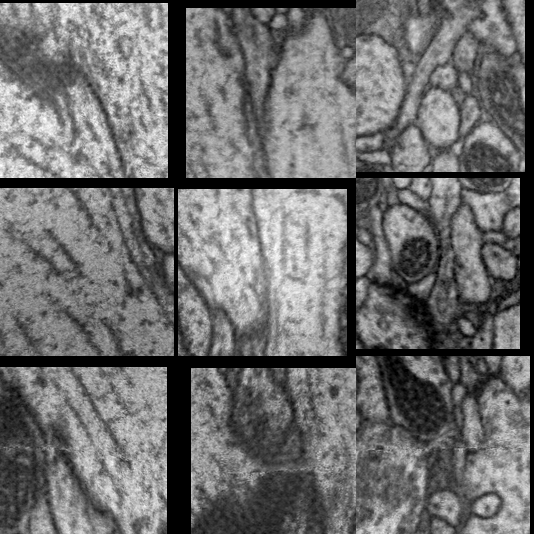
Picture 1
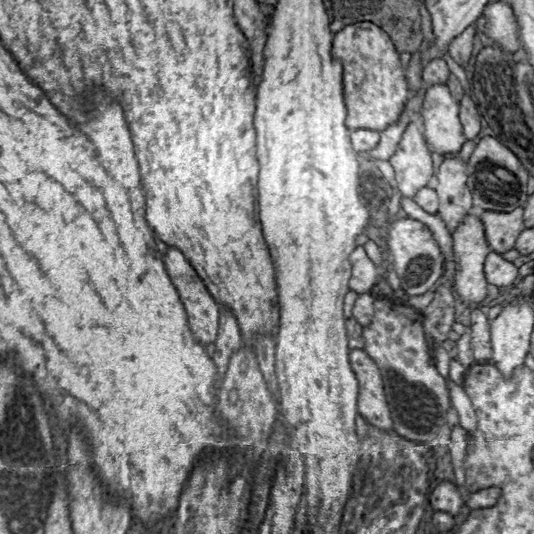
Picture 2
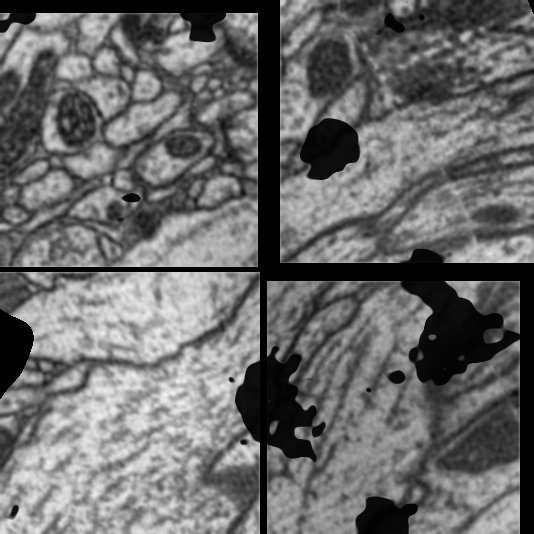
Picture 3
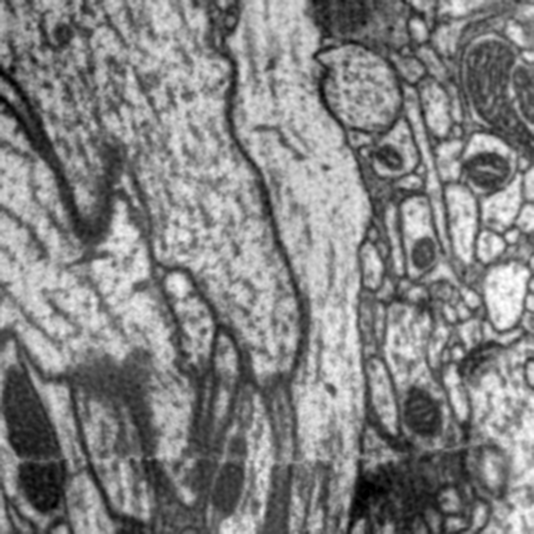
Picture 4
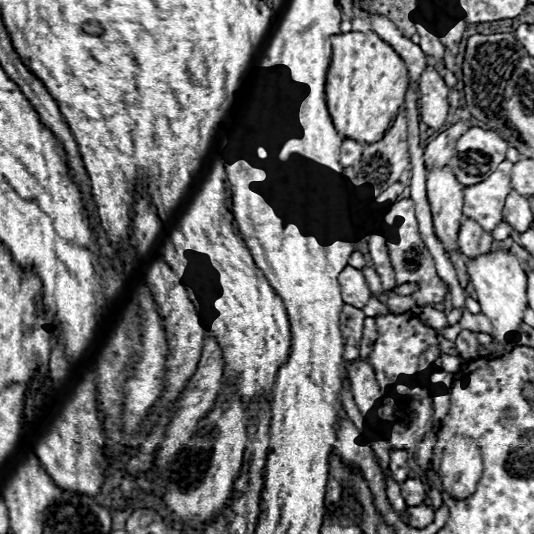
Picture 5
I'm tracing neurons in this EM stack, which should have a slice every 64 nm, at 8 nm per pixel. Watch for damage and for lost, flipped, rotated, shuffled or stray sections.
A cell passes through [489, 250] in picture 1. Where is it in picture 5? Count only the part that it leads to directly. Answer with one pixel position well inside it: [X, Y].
[471, 240]

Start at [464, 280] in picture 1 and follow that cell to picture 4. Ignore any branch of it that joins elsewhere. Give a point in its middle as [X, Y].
[462, 206]

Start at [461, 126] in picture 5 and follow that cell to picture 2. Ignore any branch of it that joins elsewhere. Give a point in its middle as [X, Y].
[455, 201]

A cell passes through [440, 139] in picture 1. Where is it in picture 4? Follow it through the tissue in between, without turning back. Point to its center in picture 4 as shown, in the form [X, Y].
[435, 99]

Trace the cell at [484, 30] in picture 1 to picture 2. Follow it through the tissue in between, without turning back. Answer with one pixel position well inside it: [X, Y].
[499, 23]

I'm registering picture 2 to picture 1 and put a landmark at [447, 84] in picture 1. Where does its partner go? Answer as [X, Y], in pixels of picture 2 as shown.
[447, 85]

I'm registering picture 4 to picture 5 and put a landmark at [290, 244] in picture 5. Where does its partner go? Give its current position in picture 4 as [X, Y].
[313, 218]

